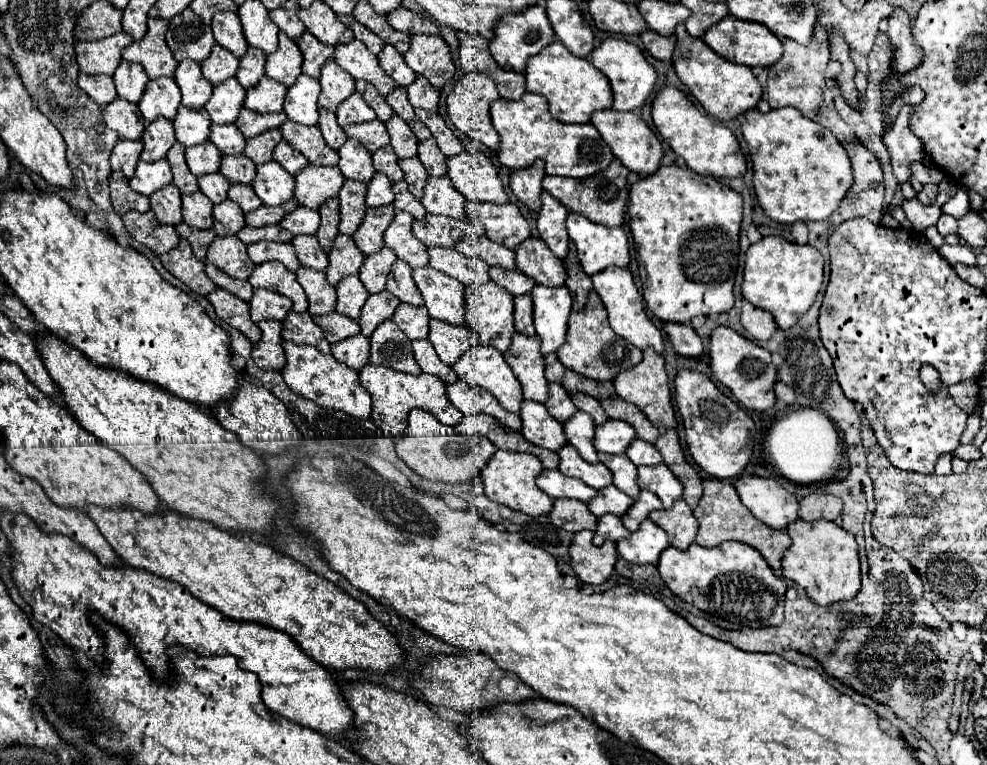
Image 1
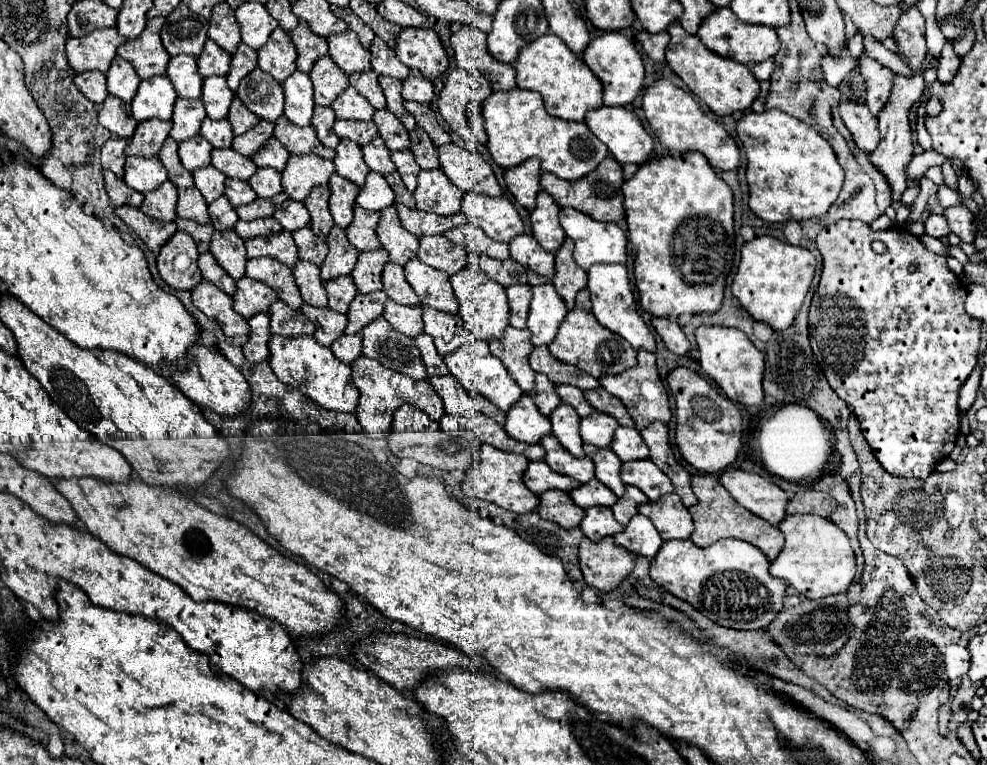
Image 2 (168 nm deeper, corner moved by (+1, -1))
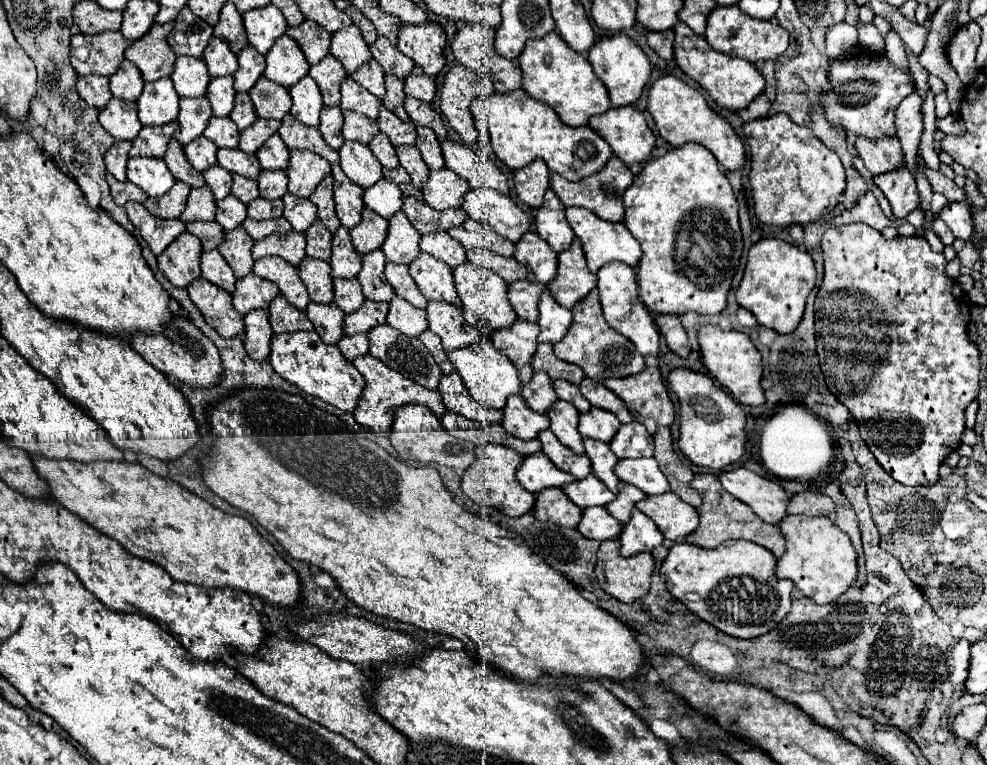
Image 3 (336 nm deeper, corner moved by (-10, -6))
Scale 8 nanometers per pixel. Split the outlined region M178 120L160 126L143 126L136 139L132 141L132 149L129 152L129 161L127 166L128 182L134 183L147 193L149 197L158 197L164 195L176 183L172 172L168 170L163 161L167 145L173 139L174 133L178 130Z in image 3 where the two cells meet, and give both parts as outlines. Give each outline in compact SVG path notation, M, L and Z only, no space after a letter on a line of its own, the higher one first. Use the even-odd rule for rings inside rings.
M178 120L160 126L143 126L136 139L132 141L131 157L163 158L167 145L178 130Z
M131 157L127 166L128 182L134 183L149 197L164 195L176 183L163 158Z

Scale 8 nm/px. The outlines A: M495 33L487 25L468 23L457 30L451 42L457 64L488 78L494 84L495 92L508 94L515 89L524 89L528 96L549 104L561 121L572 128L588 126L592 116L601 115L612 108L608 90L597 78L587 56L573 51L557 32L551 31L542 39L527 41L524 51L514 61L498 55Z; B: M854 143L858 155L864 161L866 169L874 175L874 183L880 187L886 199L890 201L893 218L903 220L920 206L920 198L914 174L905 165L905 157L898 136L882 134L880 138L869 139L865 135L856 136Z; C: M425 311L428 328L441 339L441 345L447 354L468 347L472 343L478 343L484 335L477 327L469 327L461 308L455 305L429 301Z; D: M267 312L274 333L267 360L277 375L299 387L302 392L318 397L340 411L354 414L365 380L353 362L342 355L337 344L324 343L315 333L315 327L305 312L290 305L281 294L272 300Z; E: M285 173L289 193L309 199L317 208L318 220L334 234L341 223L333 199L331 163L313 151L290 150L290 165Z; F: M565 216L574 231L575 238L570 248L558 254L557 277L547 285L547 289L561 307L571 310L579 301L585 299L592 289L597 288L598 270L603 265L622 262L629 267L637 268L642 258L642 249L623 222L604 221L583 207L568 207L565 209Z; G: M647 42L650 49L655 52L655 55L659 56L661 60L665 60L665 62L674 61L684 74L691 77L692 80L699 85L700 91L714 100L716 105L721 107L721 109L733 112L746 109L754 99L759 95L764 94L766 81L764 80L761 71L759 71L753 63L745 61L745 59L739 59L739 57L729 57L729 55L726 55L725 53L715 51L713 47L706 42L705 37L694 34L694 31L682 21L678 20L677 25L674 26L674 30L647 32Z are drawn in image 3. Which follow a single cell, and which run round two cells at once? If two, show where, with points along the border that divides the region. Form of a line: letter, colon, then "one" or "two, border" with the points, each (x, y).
A: two, border (517, 59), (517, 64), (521, 70), (521, 87)
B: two, border (903, 163), (896, 168), (874, 176)
C: one
D: two, border (314, 331), (298, 330), (296, 332), (274, 334)
E: two, border (330, 176), (326, 176), (315, 187), (309, 198)
F: two, border (575, 238), (581, 242), (587, 268), (596, 274)
G: two, border (673, 30), (673, 45), (674, 60)

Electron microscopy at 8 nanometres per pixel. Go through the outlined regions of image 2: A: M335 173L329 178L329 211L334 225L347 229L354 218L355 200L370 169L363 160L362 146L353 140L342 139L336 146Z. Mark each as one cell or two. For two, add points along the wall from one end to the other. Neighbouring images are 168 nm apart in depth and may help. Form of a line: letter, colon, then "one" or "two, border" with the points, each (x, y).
A: two, border (335, 173), (346, 177), (359, 187)

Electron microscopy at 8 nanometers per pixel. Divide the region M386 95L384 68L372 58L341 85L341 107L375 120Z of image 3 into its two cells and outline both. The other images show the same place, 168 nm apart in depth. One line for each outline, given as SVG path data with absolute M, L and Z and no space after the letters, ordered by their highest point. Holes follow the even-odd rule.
M374 58L362 65L356 73L349 75L349 77L378 99L384 100L386 95L385 72L384 68Z
M349 76L341 85L341 107L343 111L353 111L356 114L365 115L368 119L375 120L379 114L382 100L369 93L359 83Z

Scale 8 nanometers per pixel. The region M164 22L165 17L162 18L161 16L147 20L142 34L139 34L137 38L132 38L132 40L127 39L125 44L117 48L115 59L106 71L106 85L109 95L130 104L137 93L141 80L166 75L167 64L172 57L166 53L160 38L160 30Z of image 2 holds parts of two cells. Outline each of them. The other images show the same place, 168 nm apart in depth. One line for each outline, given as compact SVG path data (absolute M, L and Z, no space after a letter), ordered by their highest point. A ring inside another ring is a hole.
M157 16L147 20L143 33L117 48L116 55L131 63L142 80L166 75L171 55L166 53L160 38L165 17Z
M117 55L106 71L106 85L109 95L120 98L122 102L128 104L133 101L141 80L132 64Z

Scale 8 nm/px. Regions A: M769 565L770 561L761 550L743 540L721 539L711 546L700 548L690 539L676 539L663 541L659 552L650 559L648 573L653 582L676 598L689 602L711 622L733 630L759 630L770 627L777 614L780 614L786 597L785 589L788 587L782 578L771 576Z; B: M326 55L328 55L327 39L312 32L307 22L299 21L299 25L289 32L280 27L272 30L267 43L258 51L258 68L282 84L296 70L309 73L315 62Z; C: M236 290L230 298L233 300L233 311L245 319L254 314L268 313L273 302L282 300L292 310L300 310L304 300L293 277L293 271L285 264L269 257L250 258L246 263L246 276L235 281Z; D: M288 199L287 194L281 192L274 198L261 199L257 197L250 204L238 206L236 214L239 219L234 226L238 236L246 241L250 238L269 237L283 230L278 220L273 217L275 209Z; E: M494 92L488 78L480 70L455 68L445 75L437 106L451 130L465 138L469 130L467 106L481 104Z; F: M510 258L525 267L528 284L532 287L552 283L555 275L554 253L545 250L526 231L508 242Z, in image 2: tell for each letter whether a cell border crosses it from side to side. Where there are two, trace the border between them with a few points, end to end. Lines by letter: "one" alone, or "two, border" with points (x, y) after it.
A: one
B: two, border (288, 32), (287, 35), (294, 45), (297, 54), (295, 59), (296, 69)
C: two, border (246, 276), (266, 283), (276, 293), (278, 298)
D: two, border (272, 216), (256, 218), (240, 220)
E: one
F: one

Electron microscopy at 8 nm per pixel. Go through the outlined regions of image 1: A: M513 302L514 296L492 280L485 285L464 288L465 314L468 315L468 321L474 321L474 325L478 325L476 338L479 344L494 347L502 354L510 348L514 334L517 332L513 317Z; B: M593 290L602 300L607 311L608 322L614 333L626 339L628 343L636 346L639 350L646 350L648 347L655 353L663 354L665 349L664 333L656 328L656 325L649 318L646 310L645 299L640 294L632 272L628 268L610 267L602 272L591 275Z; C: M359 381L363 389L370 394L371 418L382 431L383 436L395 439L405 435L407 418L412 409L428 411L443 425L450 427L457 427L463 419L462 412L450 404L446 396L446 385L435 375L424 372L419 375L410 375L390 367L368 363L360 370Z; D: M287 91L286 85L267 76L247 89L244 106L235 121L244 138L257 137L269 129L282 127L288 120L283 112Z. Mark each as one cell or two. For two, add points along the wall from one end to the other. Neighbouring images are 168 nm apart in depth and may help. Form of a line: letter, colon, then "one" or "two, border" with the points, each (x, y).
A: one
B: one
C: one
D: two, border (244, 106), (262, 113), (282, 112)

